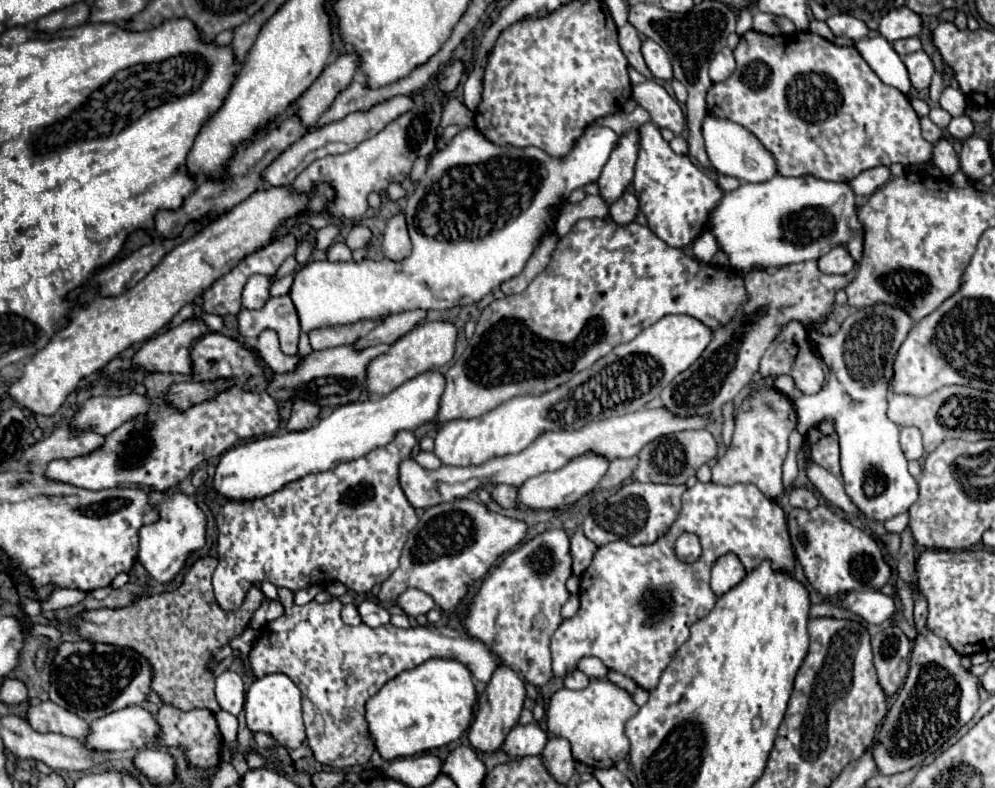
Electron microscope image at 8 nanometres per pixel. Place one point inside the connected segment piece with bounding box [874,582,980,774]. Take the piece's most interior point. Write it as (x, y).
(939, 696)

